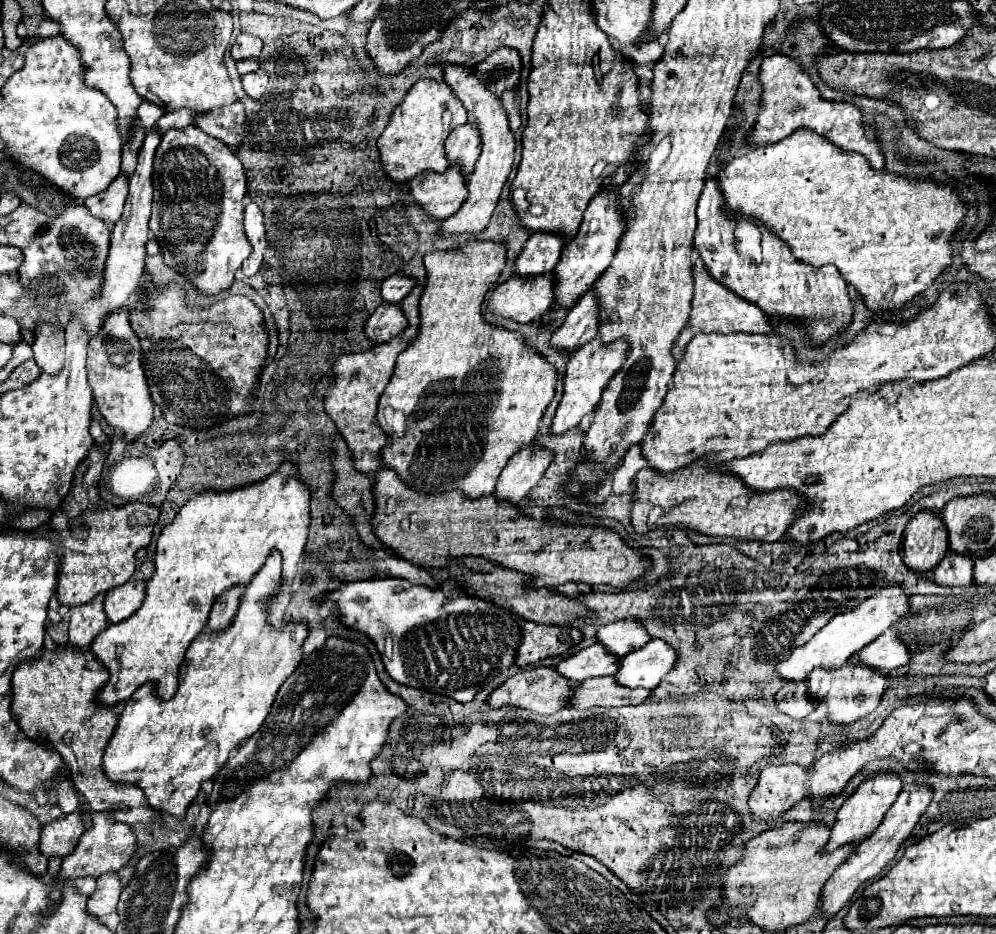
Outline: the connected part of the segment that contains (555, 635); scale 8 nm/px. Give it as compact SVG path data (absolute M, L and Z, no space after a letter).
M519 618L519 624L523 624L523 644L519 644L519 656L515 656L517 666L529 666L565 652L565 628L535 624L523 618Z

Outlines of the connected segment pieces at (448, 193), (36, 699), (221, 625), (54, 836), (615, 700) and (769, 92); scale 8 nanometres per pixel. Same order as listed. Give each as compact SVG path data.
M447 168L443 174L423 172L409 182L409 194L423 208L429 220L445 220L453 216L467 200L465 180L459 168Z
M71 644L57 646L55 650L43 648L39 658L21 662L13 672L11 714L29 738L47 742L59 752L63 762L71 768L73 784L85 796L91 812L113 812L115 820L125 824L153 822L153 810L149 808L143 790L133 784L115 784L107 780L101 770L103 752L117 724L115 708L103 708L95 702L107 676L109 672L99 660L75 652Z
M235 586L231 590L227 590L213 606L211 610L211 616L209 616L209 622L207 622L207 630L209 632L221 632L221 630L227 630L231 620L235 618L235 612L239 608L239 600L243 596L243 586Z
M71 812L67 816L57 818L41 830L41 852L47 858L53 856L69 856L79 842L79 836L85 832L81 822L83 812Z
M611 676L591 678L577 684L569 696L569 706L577 710L587 710L591 706L617 708L617 706L639 706L647 698L645 688L623 688L615 684Z
M783 54L765 56L761 66L759 66L757 78L763 86L763 94L761 94L761 108L757 112L757 122L753 126L751 136L747 138L747 142L751 146L757 148L757 146L775 144L775 142L783 140L785 136L793 134L795 130L809 128L809 130L817 132L819 136L827 138L831 144L835 144L843 152L863 154L869 160L871 168L875 168L875 172L883 172L885 156L881 152L881 144L877 140L865 138L863 116L861 116L861 110L857 106L845 104L845 102L823 100L819 96L817 88L811 84L809 76L797 66L797 62L791 60L789 56L783 56Z

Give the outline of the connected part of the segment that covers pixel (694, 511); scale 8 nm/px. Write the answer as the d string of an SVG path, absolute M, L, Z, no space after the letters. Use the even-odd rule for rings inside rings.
M695 460L691 466L681 468L677 472L653 472L651 468L643 468L635 474L633 478L635 492L631 500L631 524L637 536L647 534L647 520L653 508L661 508L661 516L657 518L657 528L667 526L667 528L679 528L679 530L693 530L705 536L727 536L735 540L757 540L757 542L777 542L783 538L787 532L789 524L805 510L807 502L803 496L791 492L791 490L775 490L775 492L765 492L765 494L753 494L741 480L735 480L735 476L727 474L717 474L709 472L707 460Z

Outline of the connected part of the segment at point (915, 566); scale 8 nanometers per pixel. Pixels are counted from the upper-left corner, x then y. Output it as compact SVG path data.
M919 512L903 532L903 562L917 578L927 578L947 552L947 532L941 518Z

